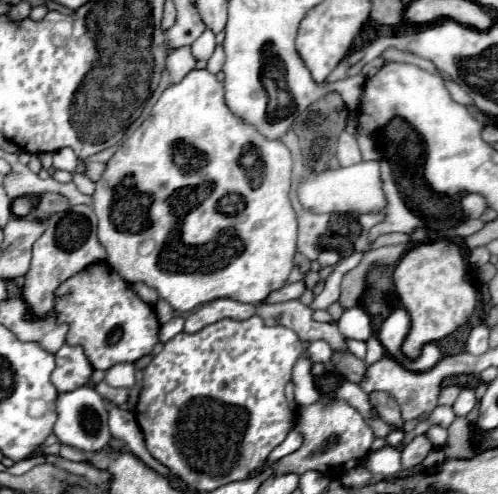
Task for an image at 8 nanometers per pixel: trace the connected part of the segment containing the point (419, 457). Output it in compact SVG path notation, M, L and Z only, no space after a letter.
M425 435L415 437L415 439L403 449L403 453L401 453L403 469L405 469L405 471L411 471L411 469L415 469L417 465L421 465L423 459L429 455L429 451L431 451L429 439L427 439Z

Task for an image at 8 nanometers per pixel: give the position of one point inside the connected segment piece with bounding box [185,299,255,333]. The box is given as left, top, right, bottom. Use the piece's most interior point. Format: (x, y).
(220, 308)

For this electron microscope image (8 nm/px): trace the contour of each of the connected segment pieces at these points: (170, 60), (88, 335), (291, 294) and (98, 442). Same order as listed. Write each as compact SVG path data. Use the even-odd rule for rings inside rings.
M179 47L173 53L169 53L165 63L171 83L179 83L191 69L195 69L195 59L191 55L191 47Z
M93 263L81 273L73 275L59 285L55 297L55 309L59 323L69 325L67 343L81 345L93 369L109 369L117 363L135 363L145 357L159 341L159 323L151 305L143 303L139 295L109 267Z
M299 281L299 283L289 283L285 285L281 291L275 291L267 297L269 303L281 303L281 301L289 301L289 299L299 299L305 291L305 283Z
M79 387L75 391L67 391L67 393L59 393L57 403L55 403L55 411L57 411L57 421L53 427L53 433L57 435L57 439L65 445L71 445L75 449L93 453L99 449L105 449L111 433L107 427L107 411L103 405L103 397L91 389L91 387Z

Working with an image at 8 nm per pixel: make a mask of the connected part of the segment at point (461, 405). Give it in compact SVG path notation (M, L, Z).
M463 389L461 395L457 397L457 401L453 403L453 411L461 417L465 417L477 403L477 397L475 397L475 391L473 389Z

